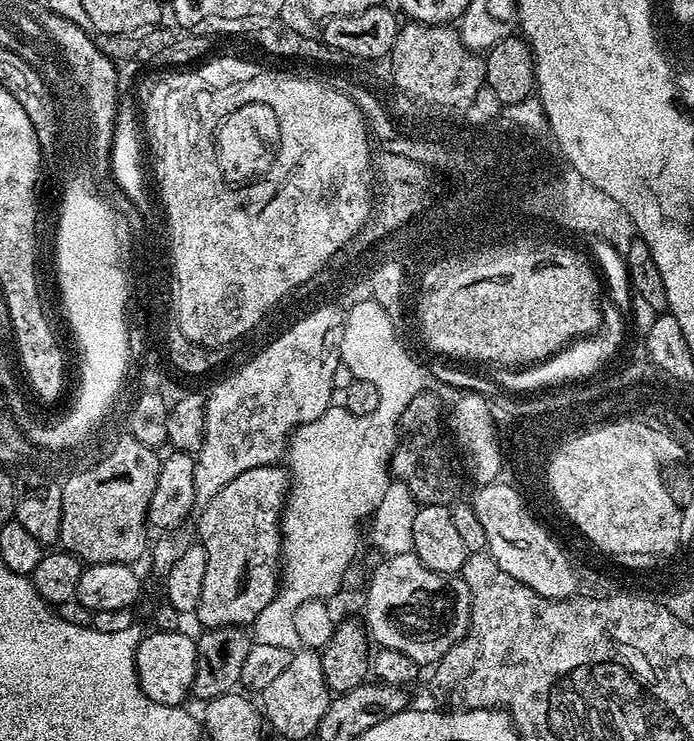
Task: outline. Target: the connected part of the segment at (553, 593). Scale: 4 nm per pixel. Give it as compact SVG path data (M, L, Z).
M482 484L470 497L474 514L486 529L488 539L487 553L494 557L498 566L510 574L510 578L518 578L530 590L534 590L542 598L551 600L570 600L577 595L576 572L568 561L568 556L548 537L548 532L528 513L520 492L512 484Z

